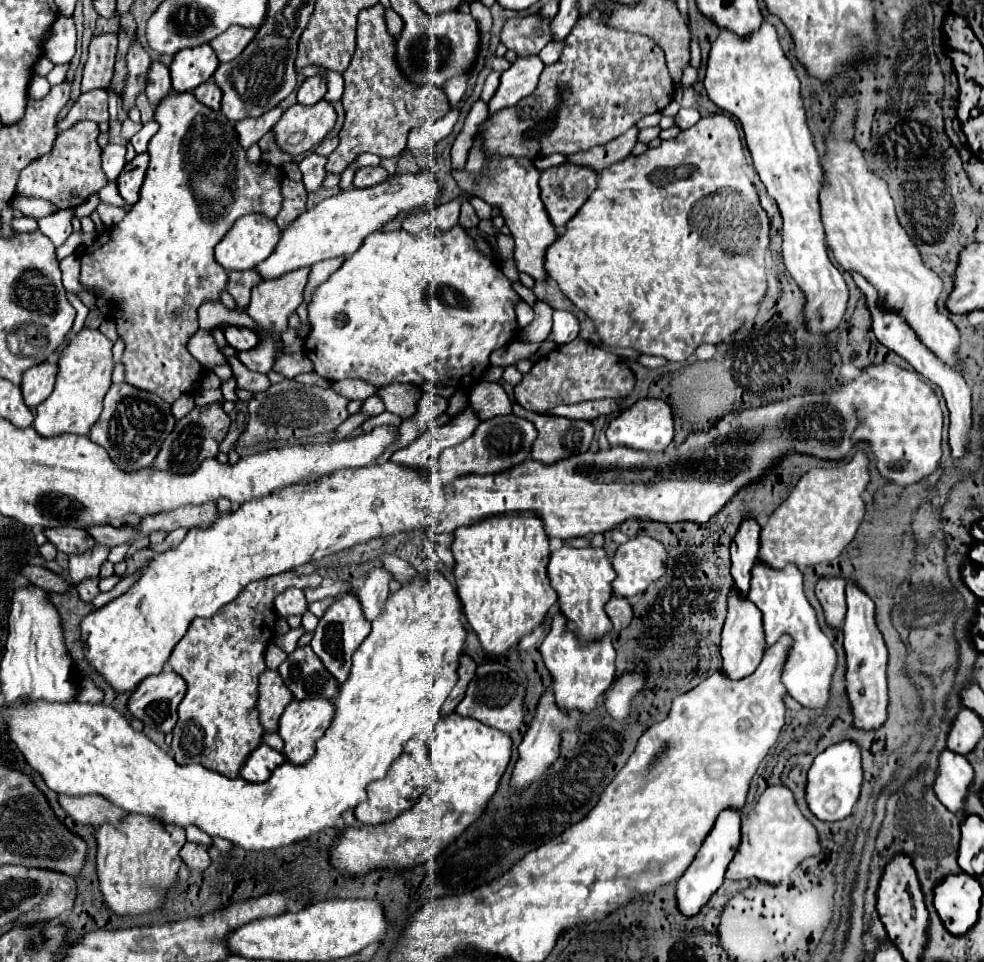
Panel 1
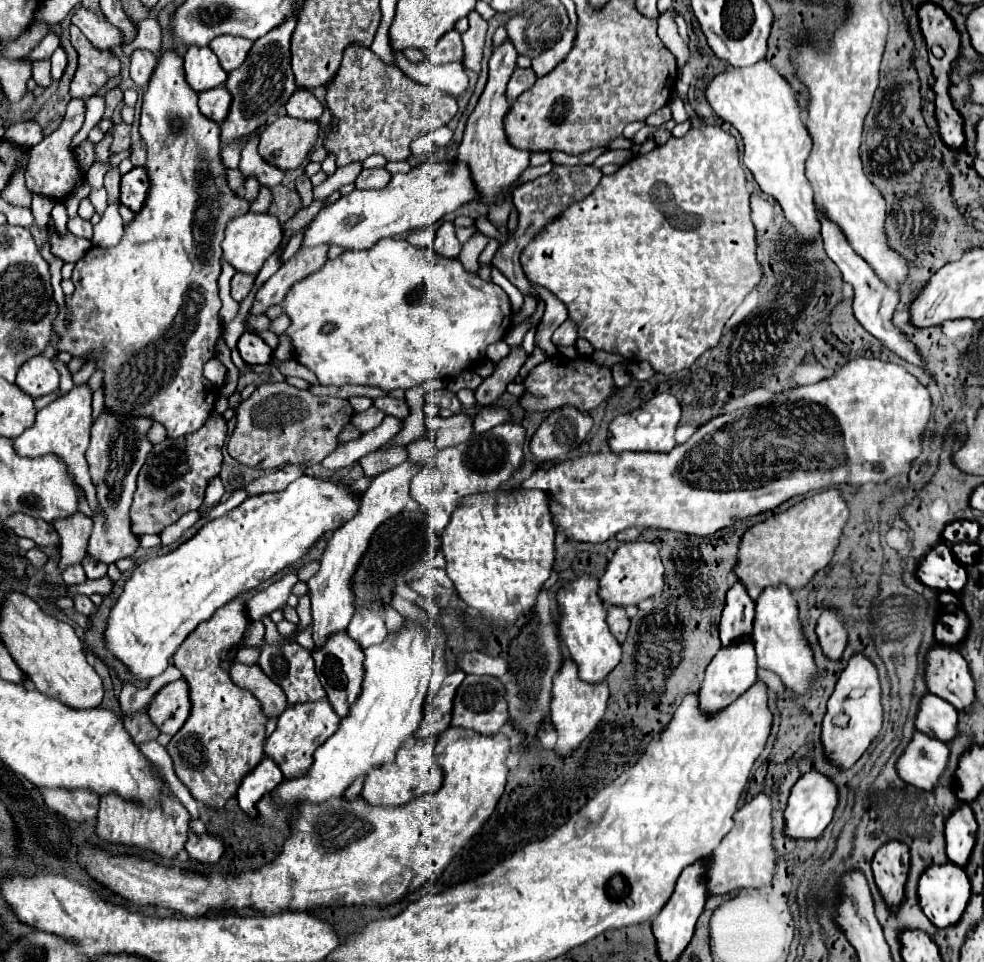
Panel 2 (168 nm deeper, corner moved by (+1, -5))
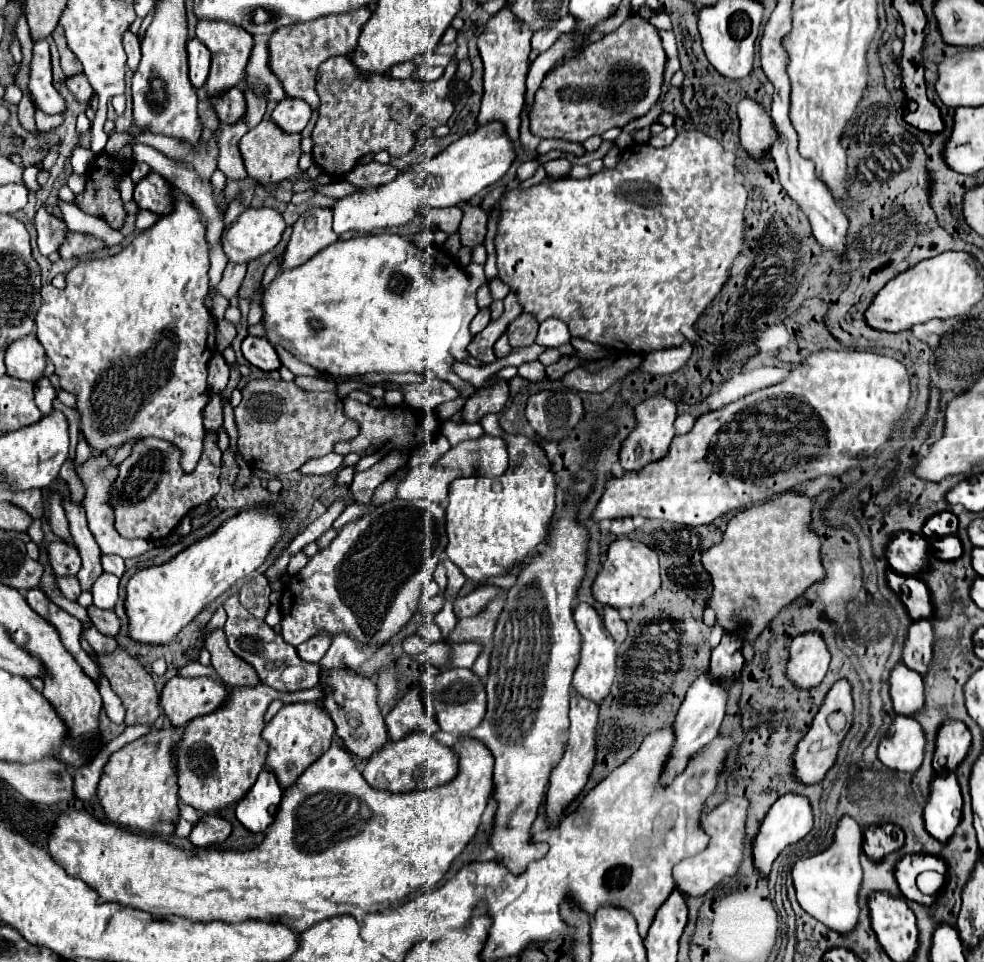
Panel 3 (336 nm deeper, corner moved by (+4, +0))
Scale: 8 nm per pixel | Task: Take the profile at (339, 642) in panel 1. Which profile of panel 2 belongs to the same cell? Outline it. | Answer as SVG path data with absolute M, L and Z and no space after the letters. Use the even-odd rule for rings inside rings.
M335 632L331 636L327 636L325 644L317 650L313 650L313 660L315 660L315 670L317 676L327 692L327 698L333 706L333 710L339 716L347 716L349 706L355 702L355 698L361 692L361 682L363 682L363 648L359 648L359 644L355 644L355 640L351 640L351 636L347 636L347 632Z

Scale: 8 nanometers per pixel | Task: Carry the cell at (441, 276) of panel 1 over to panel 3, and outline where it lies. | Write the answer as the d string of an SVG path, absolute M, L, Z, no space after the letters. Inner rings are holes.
M380 233L380 235L362 235L352 237L348 241L336 241L322 249L316 257L306 261L300 267L294 267L292 271L282 271L274 277L274 281L268 285L266 291L262 291L260 307L262 307L262 323L266 327L266 339L272 345L284 347L288 353L292 353L296 359L312 365L320 373L328 375L364 375L364 373L428 373L434 365L450 359L450 345L454 335L458 333L464 313L462 313L462 301L466 297L468 277L458 267L458 263L452 257L446 257L436 261L430 259L426 251L416 249L408 239L394 235L394 233Z

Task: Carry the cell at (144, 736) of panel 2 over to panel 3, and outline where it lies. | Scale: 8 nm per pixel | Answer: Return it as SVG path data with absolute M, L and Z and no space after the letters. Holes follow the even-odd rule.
M114 649L108 655L96 655L102 673L108 677L112 691L120 697L120 701L126 707L126 725L136 725L136 723L154 723L156 717L160 715L160 707L158 707L158 693L154 689L154 681L152 675L138 663L138 659L130 657L124 649Z

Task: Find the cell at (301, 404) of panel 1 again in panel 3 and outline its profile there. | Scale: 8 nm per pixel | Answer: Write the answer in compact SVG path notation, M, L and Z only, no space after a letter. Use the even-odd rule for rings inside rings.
M254 379L242 387L242 401L234 409L238 427L238 451L252 469L266 471L272 477L300 469L306 461L324 457L344 439L354 439L360 427L348 419L342 401L334 393L304 391L296 383Z

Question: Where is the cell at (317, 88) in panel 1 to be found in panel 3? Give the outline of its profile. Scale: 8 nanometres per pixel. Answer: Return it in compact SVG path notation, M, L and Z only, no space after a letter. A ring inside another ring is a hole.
M284 99L278 103L278 107L272 111L272 121L278 123L278 127L284 133L300 133L308 119L312 115L312 109L302 99Z

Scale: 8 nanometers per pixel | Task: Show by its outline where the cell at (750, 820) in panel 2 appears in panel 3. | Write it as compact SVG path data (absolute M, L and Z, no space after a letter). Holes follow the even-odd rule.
M732 797L732 799L726 799L722 805L718 805L712 811L702 815L702 827L704 827L704 831L708 831L710 843L704 851L696 853L692 857L686 857L684 861L680 861L674 867L672 877L674 877L674 885L678 887L680 893L684 893L684 895L704 895L716 883L720 883L724 877L736 875L736 871L740 869L740 863L742 863L742 851L744 851L746 809L748 809L746 799Z

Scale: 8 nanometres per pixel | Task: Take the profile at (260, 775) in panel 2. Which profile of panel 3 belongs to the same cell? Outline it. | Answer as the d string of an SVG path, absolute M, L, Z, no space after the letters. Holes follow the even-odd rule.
M262 771L244 799L236 805L236 819L252 833L262 833L274 821L282 789L272 771Z

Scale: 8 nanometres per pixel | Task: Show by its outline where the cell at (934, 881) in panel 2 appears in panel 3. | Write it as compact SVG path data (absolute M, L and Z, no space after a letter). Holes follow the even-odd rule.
M904 855L894 867L894 875L896 875L898 887L900 887L900 891L906 899L918 901L922 905L926 905L926 903L932 905L936 899L920 893L920 889L916 887L916 877L922 871L938 871L938 873L946 875L946 869L948 867L940 857L934 857L934 855Z

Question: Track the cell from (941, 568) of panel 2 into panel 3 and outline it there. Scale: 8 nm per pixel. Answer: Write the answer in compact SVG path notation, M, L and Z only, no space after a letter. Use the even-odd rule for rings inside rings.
M910 531L894 533L886 549L888 565L892 565L892 569L902 575L914 575L926 569L928 555L930 555L930 543L922 535Z

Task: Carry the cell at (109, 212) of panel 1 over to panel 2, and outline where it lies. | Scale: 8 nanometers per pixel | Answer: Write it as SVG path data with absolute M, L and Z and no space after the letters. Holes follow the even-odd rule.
M101 188L101 190L95 190L95 192L89 194L89 200L93 202L95 212L97 212L99 216L103 216L103 212L107 210L107 192L105 192L103 188Z

